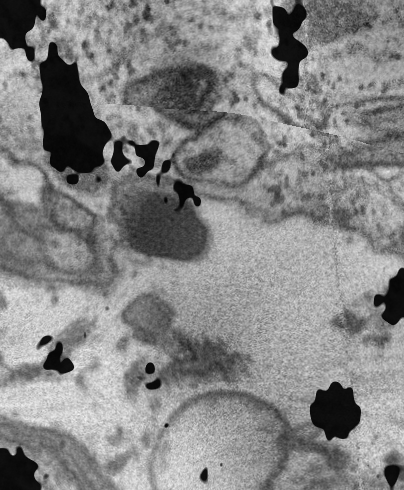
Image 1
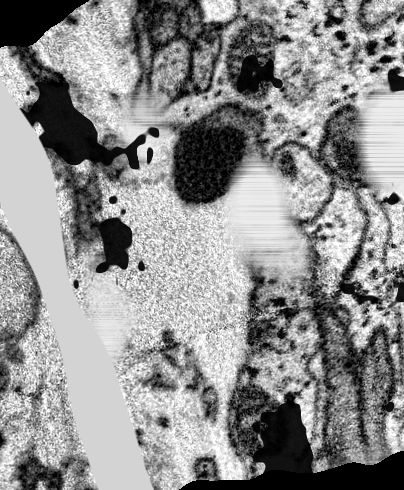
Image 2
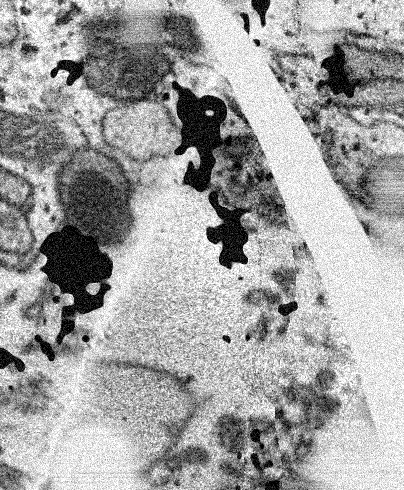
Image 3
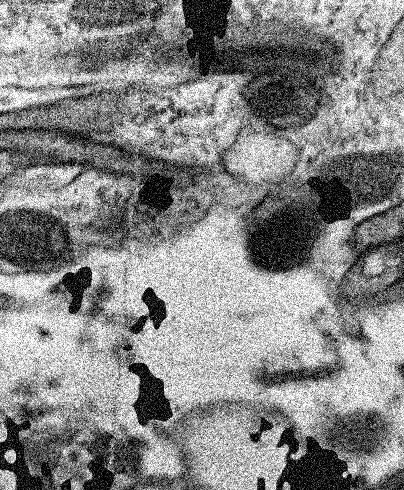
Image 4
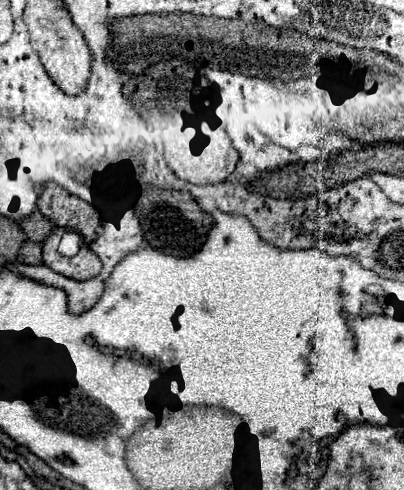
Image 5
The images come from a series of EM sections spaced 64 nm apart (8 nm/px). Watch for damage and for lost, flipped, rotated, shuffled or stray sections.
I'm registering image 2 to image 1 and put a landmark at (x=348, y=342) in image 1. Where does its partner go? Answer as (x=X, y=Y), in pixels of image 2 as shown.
(x=151, y=350)

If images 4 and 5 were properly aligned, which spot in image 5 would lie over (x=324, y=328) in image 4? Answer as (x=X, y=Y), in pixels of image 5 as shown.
(x=110, y=304)

